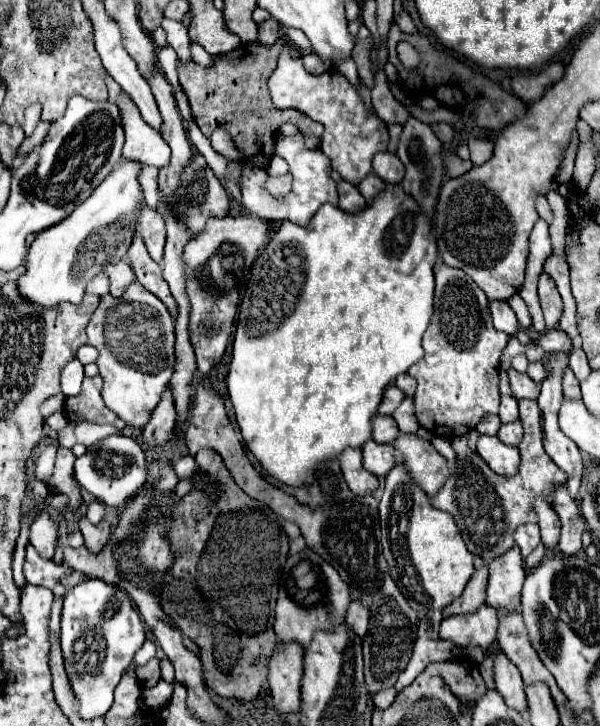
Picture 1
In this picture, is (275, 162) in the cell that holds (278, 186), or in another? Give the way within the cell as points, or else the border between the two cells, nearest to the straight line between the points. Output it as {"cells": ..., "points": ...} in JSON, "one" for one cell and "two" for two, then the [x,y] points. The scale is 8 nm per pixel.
{"cells":"two","points":[[268,176],[278,177],[280,175],[285,175],[289,172]]}

